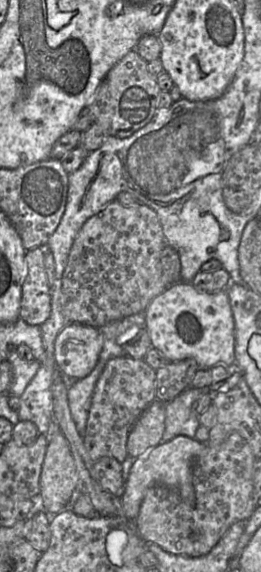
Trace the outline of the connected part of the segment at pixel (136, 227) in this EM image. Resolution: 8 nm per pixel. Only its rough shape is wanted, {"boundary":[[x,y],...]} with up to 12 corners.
{"boundary":[[117,200],[77,234],[68,323],[143,313],[168,286],[149,206]]}

